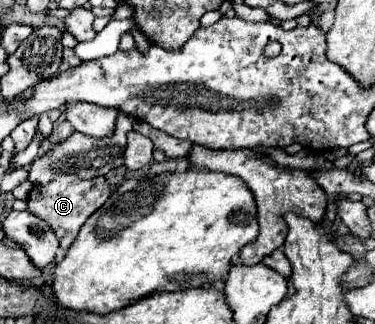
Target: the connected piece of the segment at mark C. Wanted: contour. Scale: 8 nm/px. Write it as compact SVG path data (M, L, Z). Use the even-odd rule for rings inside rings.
M56 172L48 184L32 186L28 196L28 212L36 214L38 218L44 218L44 222L48 222L54 234L58 236L60 248L68 250L68 246L76 240L76 234L80 232L88 216L96 212L110 198L110 194L112 194L112 188L104 176L82 180L78 174L72 174L72 172Z

